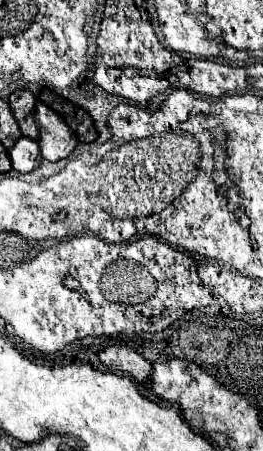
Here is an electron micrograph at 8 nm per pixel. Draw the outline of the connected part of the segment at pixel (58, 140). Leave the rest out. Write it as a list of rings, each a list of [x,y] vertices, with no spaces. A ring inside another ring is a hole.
[[[36,102],[36,120],[40,128],[40,140],[42,156],[50,162],[66,158],[78,144],[76,136],[68,128],[68,124],[44,102]]]

